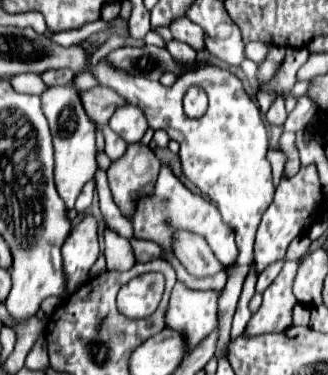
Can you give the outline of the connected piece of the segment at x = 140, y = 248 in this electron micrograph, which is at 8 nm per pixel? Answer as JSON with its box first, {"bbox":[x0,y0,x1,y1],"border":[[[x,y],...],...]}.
{"bbox":[129,238,163,262],"border":[[[131,238],[129,242],[133,246],[133,252],[135,252],[135,260],[137,262],[149,262],[149,260],[155,260],[155,258],[159,258],[163,254],[163,248],[157,246],[155,242],[153,242],[153,246],[151,246],[151,242],[137,240],[137,238]]]}

